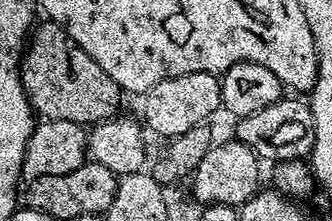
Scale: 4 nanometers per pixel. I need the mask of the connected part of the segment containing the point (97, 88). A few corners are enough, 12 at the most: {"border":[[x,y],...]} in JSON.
{"border":[[61,25],[31,33],[24,95],[41,117],[104,118],[108,75]]}

